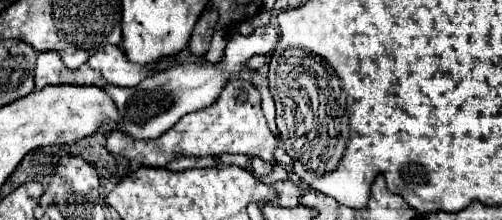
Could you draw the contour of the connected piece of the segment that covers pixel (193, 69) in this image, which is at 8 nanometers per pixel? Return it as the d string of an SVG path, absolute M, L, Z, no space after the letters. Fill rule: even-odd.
M272 25L258 27L250 37L242 37L242 35L228 37L224 61L218 65L210 65L202 61L176 65L164 73L154 73L146 77L136 87L118 87L110 83L102 83L102 89L112 97L112 101L120 111L122 117L120 129L124 129L128 135L136 139L154 139L166 133L166 129L176 125L184 115L212 105L218 99L224 85L246 67L246 61L252 55L268 55L276 47L276 43L278 43L278 33Z

